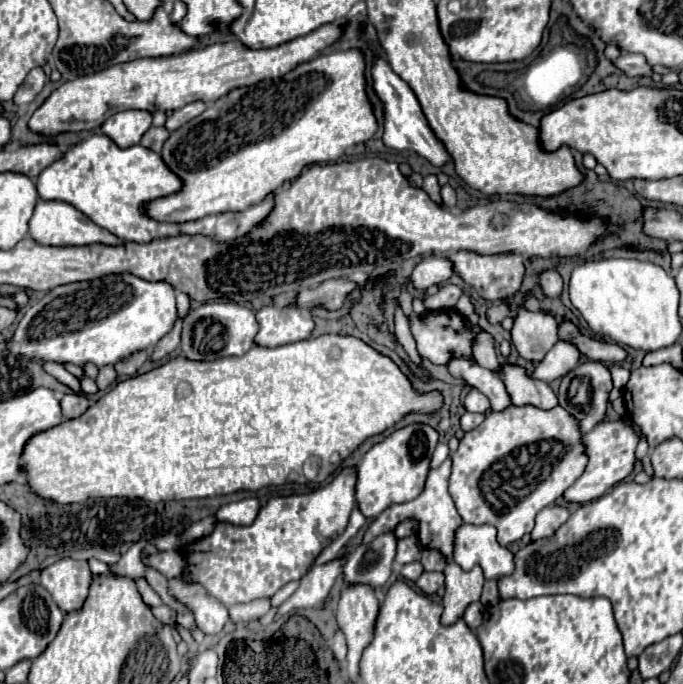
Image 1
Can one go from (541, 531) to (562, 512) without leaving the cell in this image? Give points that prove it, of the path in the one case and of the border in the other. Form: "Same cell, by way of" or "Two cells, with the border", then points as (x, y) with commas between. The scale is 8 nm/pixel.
Same cell, by way of (548, 518)

